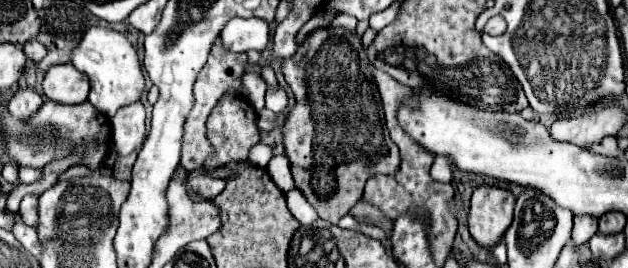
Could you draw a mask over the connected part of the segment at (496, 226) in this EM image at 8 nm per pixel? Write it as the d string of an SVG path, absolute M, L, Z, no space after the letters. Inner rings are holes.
M479 187L471 197L469 233L485 249L493 249L513 221L515 197L499 187Z

